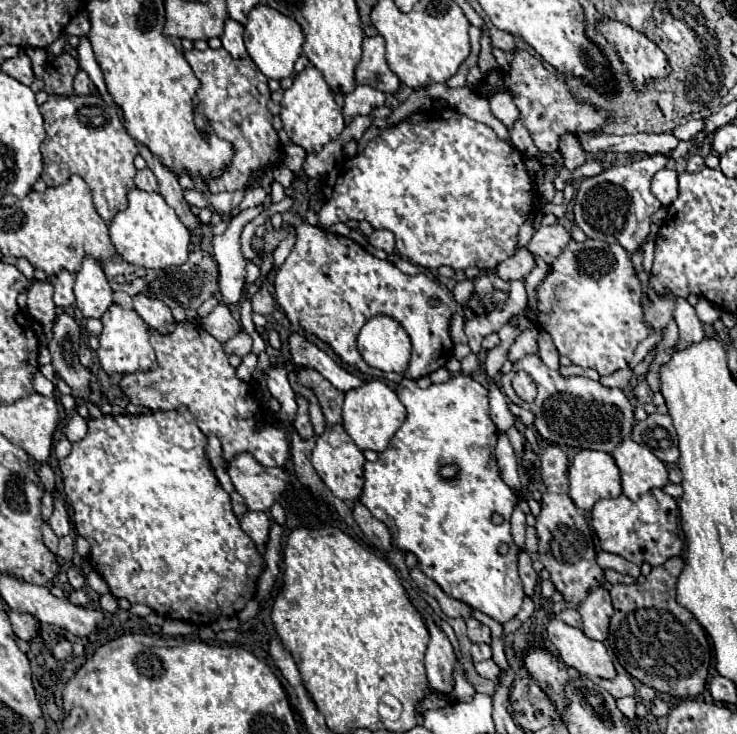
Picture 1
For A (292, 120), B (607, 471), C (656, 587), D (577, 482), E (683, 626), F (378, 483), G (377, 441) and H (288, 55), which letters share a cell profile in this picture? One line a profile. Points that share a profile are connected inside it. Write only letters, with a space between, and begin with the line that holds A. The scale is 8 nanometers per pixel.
A
B D
C E
F
G
H

